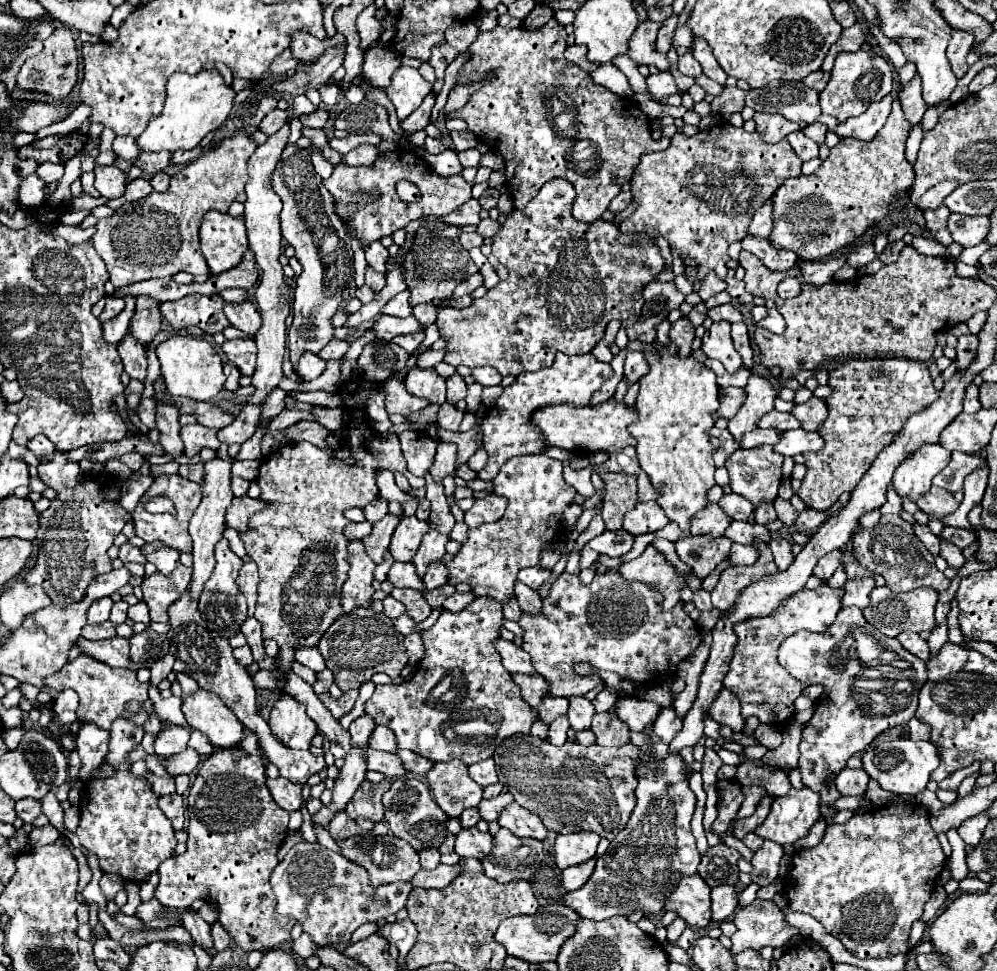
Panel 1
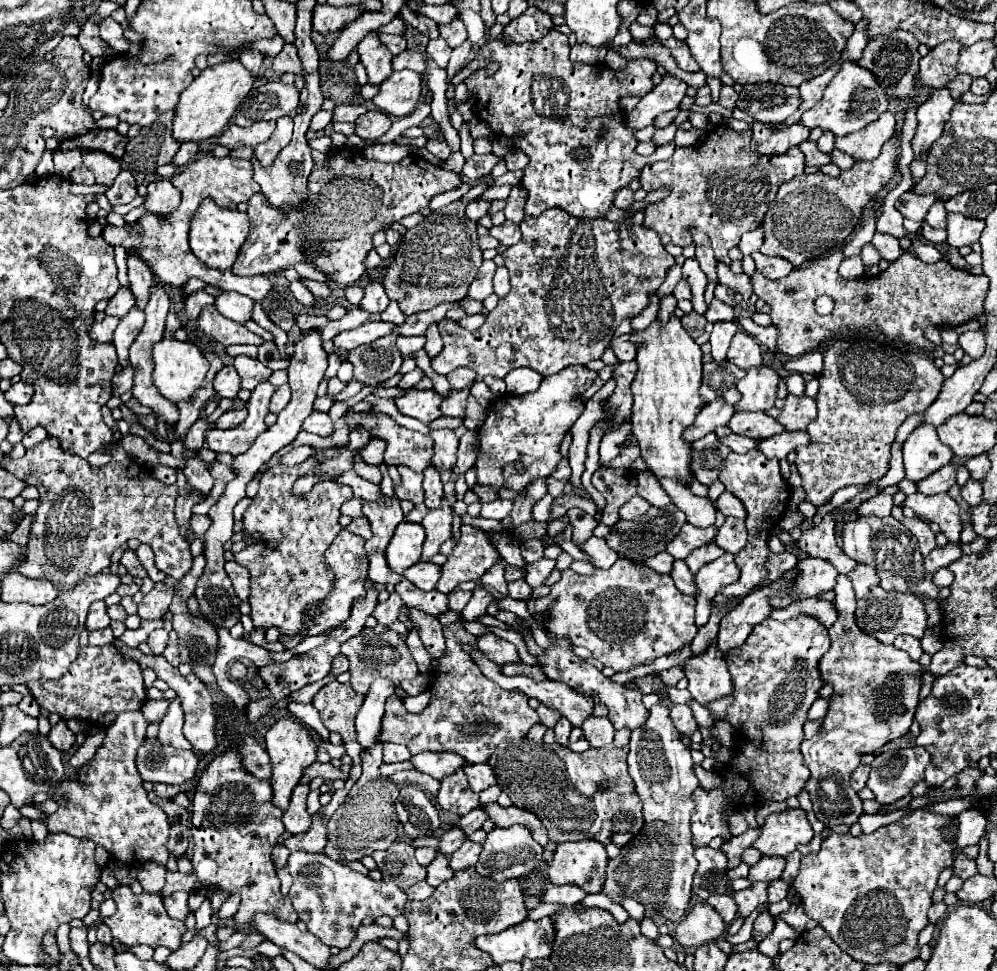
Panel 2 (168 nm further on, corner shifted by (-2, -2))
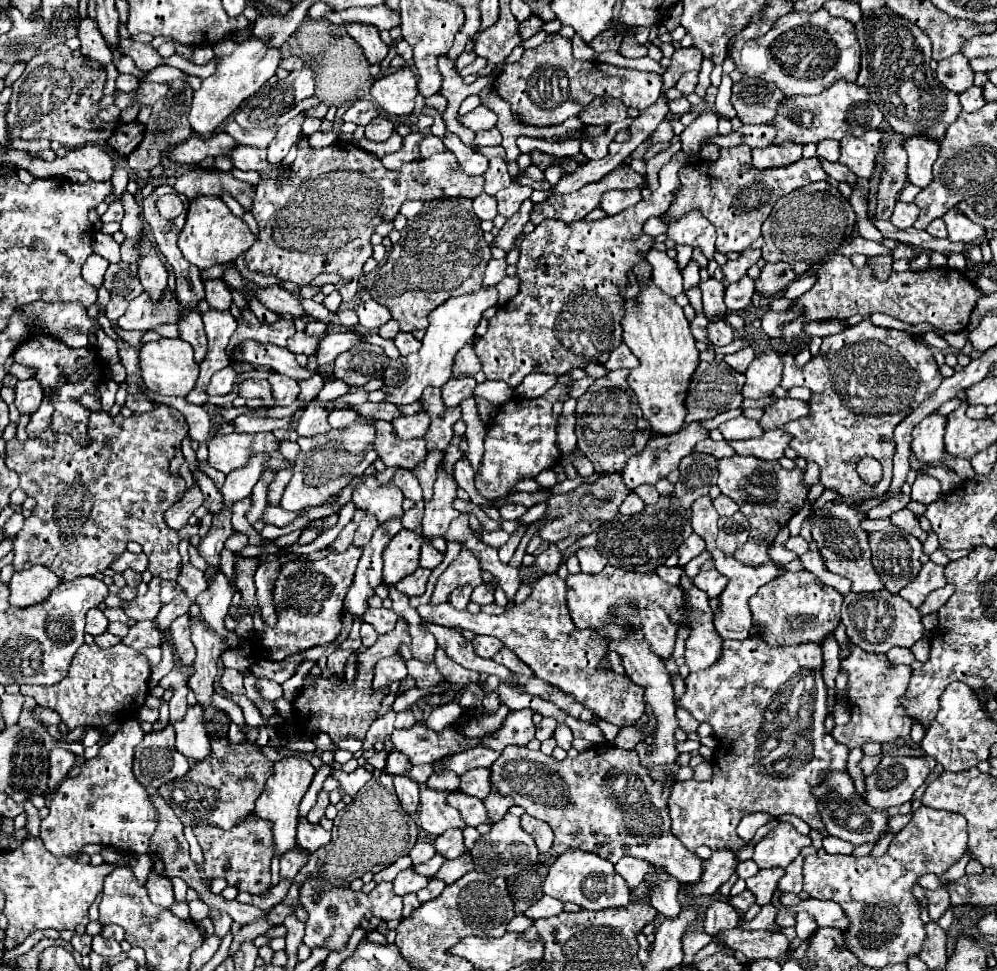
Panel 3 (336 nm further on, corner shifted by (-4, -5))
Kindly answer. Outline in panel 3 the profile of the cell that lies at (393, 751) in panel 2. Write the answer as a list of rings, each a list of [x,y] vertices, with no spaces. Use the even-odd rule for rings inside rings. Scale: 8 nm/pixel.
[[[392,749],[386,757],[384,771],[390,775],[406,775],[410,771],[410,767],[412,767],[410,759],[406,755],[402,755],[398,749]]]

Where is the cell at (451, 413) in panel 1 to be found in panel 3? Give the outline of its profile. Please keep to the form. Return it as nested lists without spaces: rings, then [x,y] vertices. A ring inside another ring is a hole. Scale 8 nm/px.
[[[452,377],[444,387],[442,387],[442,397],[446,407],[458,407],[464,399],[474,395],[476,379],[474,377]]]

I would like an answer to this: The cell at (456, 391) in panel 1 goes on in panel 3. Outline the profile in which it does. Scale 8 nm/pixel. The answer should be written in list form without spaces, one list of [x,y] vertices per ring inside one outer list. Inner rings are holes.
[[[470,339],[470,343],[466,343],[466,347],[458,351],[452,375],[476,375],[478,371],[480,371],[480,363],[478,363],[478,357],[474,355],[472,339]]]

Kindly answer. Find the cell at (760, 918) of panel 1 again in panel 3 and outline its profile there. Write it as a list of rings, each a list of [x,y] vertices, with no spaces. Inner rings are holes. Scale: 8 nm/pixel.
[[[802,899],[800,905],[790,907],[794,913],[806,911],[816,919],[818,927],[836,927],[846,929],[846,915],[842,915],[842,909],[834,901],[820,901],[820,899]]]

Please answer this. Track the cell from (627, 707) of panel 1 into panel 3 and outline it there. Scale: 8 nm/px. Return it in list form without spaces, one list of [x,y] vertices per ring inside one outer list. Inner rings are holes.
[[[550,573],[550,575],[544,575],[536,581],[536,585],[532,587],[532,595],[520,603],[520,605],[514,605],[514,609],[502,613],[502,615],[496,615],[496,617],[490,617],[490,615],[484,615],[484,613],[476,613],[476,615],[470,615],[468,611],[454,611],[454,607],[450,607],[450,603],[440,603],[440,605],[432,605],[432,603],[424,603],[424,605],[418,605],[416,609],[420,613],[422,619],[430,621],[430,623],[436,623],[436,625],[444,625],[444,627],[462,627],[462,629],[468,629],[468,631],[474,631],[478,635],[492,635],[492,637],[498,637],[510,651],[514,651],[532,671],[538,679],[558,687],[560,691],[572,695],[578,703],[582,703],[586,709],[594,711],[596,715],[600,715],[602,719],[614,723],[616,727],[630,727],[634,725],[642,713],[644,713],[644,691],[630,683],[628,677],[624,675],[618,675],[610,669],[602,669],[600,667],[600,659],[604,657],[604,653],[608,651],[608,643],[606,639],[598,639],[598,635],[594,635],[594,631],[586,629],[586,631],[578,631],[570,619],[570,613],[566,611],[566,585],[564,585],[564,579],[560,579],[556,573]]]

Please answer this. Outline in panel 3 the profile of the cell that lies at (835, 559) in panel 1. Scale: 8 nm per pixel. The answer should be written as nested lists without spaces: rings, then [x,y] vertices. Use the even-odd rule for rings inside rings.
[[[788,571],[770,583],[762,585],[758,593],[750,599],[750,611],[756,625],[760,625],[760,633],[768,643],[822,643],[822,639],[832,633],[840,621],[842,595],[824,585],[810,571]],[[810,615],[810,617],[802,617]]]

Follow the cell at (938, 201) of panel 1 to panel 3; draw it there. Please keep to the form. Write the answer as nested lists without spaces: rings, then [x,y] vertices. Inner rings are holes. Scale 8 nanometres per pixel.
[[[896,201],[894,213],[892,213],[892,223],[900,229],[908,229],[914,221],[918,219],[918,205],[916,203],[904,203],[904,201]]]

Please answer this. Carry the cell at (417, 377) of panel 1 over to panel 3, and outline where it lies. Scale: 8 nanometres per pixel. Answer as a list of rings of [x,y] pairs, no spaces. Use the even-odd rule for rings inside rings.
[[[422,409],[414,415],[400,415],[392,423],[394,423],[394,431],[398,431],[398,437],[414,439],[414,437],[424,437],[424,433],[430,427],[430,417]]]

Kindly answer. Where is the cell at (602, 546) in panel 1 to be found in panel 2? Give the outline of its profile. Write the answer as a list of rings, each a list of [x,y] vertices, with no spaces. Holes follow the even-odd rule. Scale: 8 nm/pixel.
[[[592,536],[592,538],[588,538],[588,540],[580,546],[580,550],[590,556],[590,564],[592,564],[594,568],[610,568],[610,566],[618,560],[618,554],[606,544],[604,538]]]

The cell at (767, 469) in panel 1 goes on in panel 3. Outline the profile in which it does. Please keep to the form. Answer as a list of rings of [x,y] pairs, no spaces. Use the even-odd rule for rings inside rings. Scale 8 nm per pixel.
[[[728,457],[722,459],[718,463],[718,487],[724,495],[728,495],[732,501],[738,503],[740,511],[748,517],[750,521],[750,537],[748,543],[742,545],[742,549],[738,549],[734,553],[734,559],[738,559],[744,565],[752,565],[758,567],[762,563],[768,563],[768,547],[772,545],[776,533],[790,521],[790,517],[794,513],[800,511],[808,487],[802,485],[802,469],[792,469],[786,471],[778,461],[762,461],[756,457]]]

